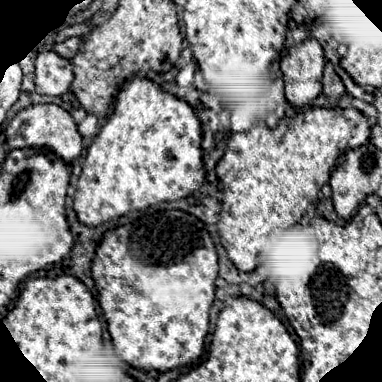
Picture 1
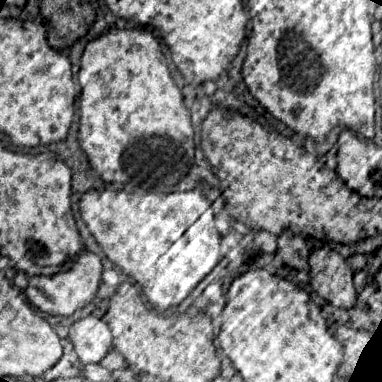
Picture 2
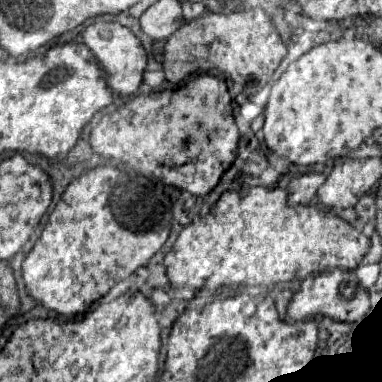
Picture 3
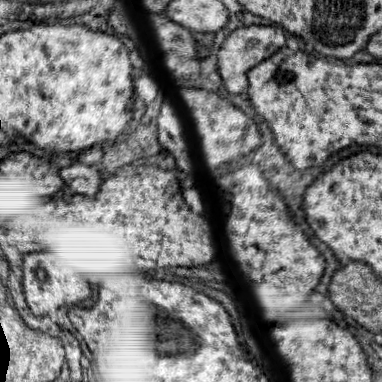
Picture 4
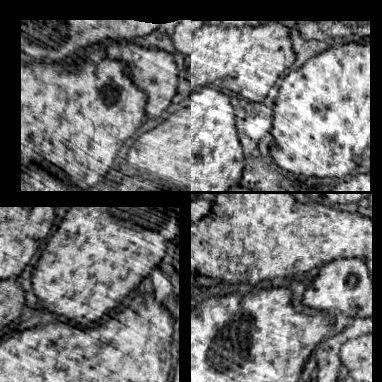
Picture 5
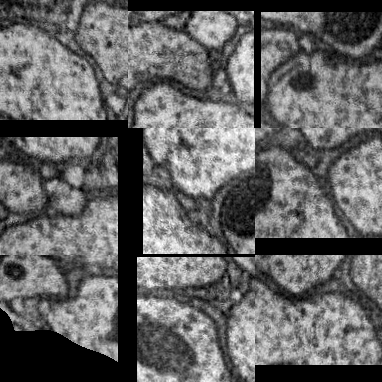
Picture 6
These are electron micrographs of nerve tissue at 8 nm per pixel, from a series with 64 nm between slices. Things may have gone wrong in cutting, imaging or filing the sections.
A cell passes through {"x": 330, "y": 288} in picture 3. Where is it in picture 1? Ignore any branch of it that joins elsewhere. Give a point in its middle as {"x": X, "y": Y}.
{"x": 358, "y": 174}

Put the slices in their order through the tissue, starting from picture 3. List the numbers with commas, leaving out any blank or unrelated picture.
3, 1, 2, 6, 4, 5

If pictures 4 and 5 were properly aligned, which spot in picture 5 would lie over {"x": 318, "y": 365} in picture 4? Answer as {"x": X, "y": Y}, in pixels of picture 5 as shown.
{"x": 27, "y": 374}

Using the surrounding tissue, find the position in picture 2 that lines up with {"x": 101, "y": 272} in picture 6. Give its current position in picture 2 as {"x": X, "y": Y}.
{"x": 309, "y": 146}

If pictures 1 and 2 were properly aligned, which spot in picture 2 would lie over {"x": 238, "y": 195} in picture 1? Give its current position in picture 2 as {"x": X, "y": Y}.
{"x": 233, "y": 175}

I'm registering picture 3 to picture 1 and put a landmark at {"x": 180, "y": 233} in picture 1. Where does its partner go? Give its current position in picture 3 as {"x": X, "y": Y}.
{"x": 155, "y": 209}

